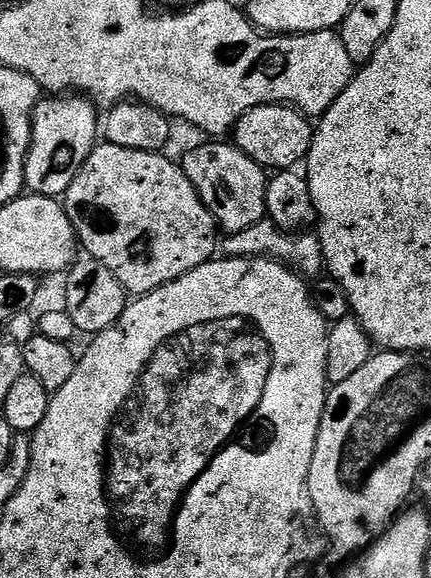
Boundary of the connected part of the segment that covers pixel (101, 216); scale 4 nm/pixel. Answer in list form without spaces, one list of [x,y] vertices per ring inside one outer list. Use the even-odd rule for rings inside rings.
[[[96,144],[81,171],[77,171],[77,179],[73,179],[67,188],[65,208],[75,228],[78,244],[87,248],[86,256],[109,267],[109,271],[113,271],[113,275],[131,295],[152,293],[201,267],[217,253],[215,216],[207,210],[193,183],[184,175],[182,164],[163,153],[129,151],[129,147]]]

